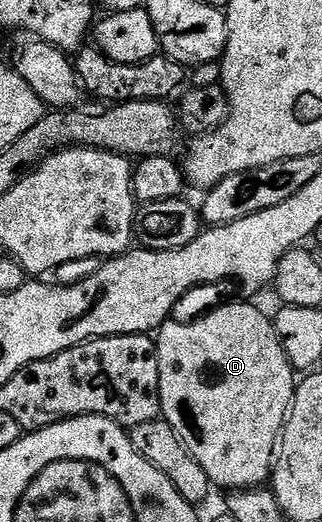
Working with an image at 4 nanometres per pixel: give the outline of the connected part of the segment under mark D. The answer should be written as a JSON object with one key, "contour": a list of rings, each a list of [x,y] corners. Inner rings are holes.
{"contour":[[[244,301],[244,303],[226,303],[223,307],[208,312],[203,319],[198,319],[195,323],[174,322],[163,323],[156,332],[158,368],[160,369],[160,401],[162,402],[161,418],[165,419],[168,425],[172,425],[172,429],[176,429],[180,441],[188,449],[188,453],[192,453],[192,457],[198,462],[200,469],[204,469],[204,473],[208,473],[211,484],[215,488],[227,487],[225,490],[230,493],[261,488],[265,484],[262,482],[265,479],[267,482],[271,478],[276,458],[276,440],[281,436],[282,429],[286,425],[286,416],[290,413],[296,386],[296,372],[290,366],[288,357],[280,345],[272,320],[254,309],[250,301]]]}

